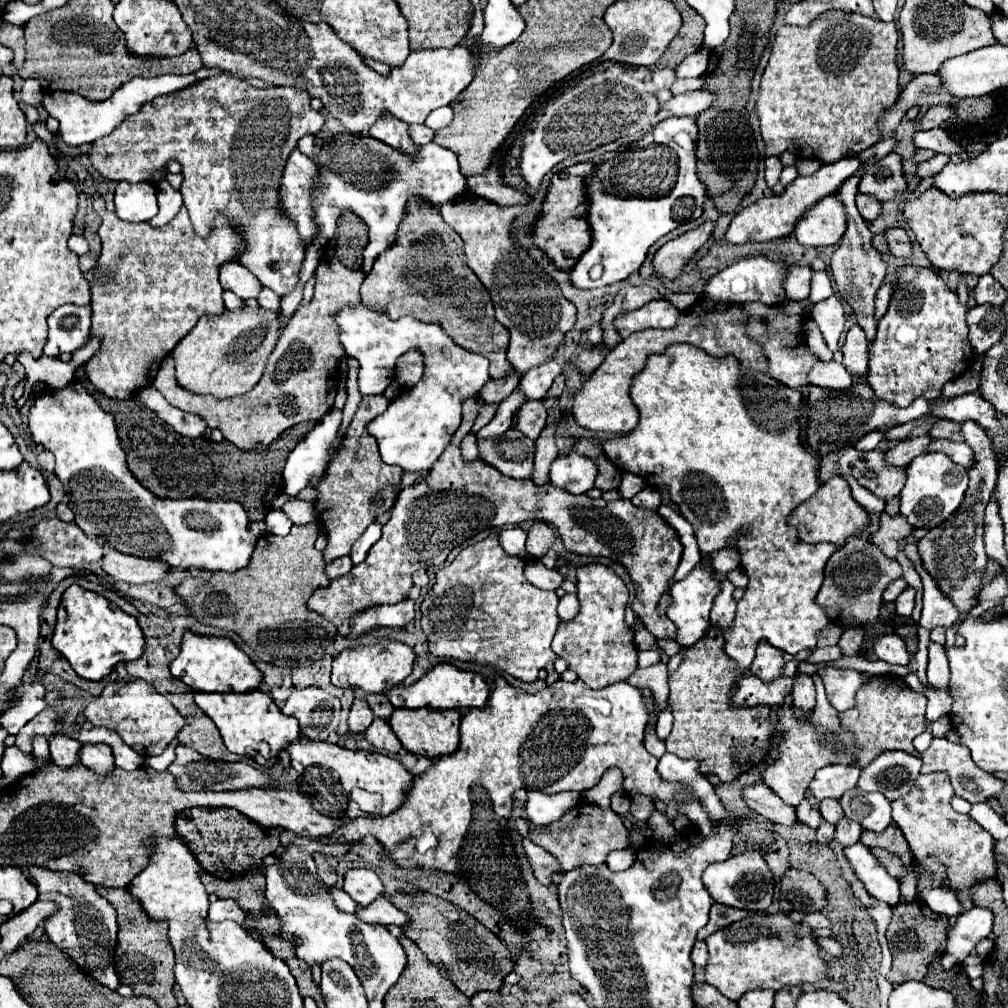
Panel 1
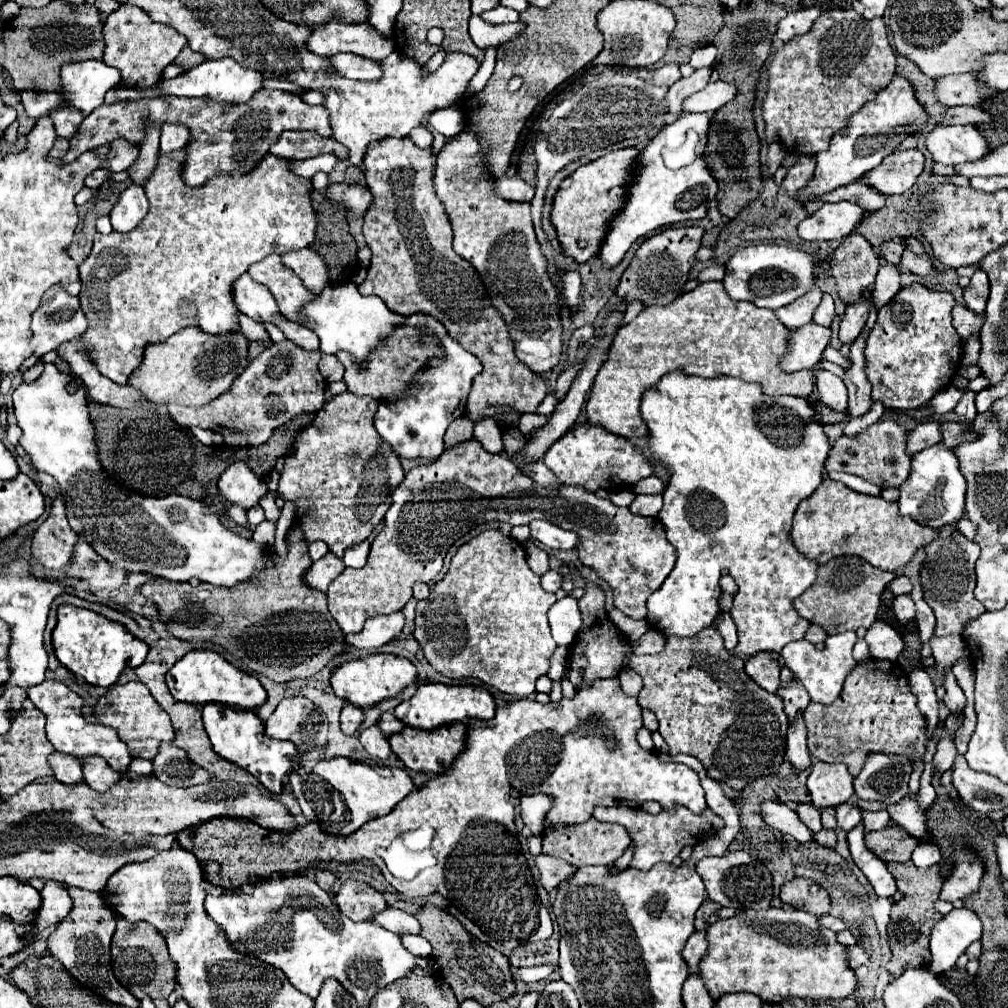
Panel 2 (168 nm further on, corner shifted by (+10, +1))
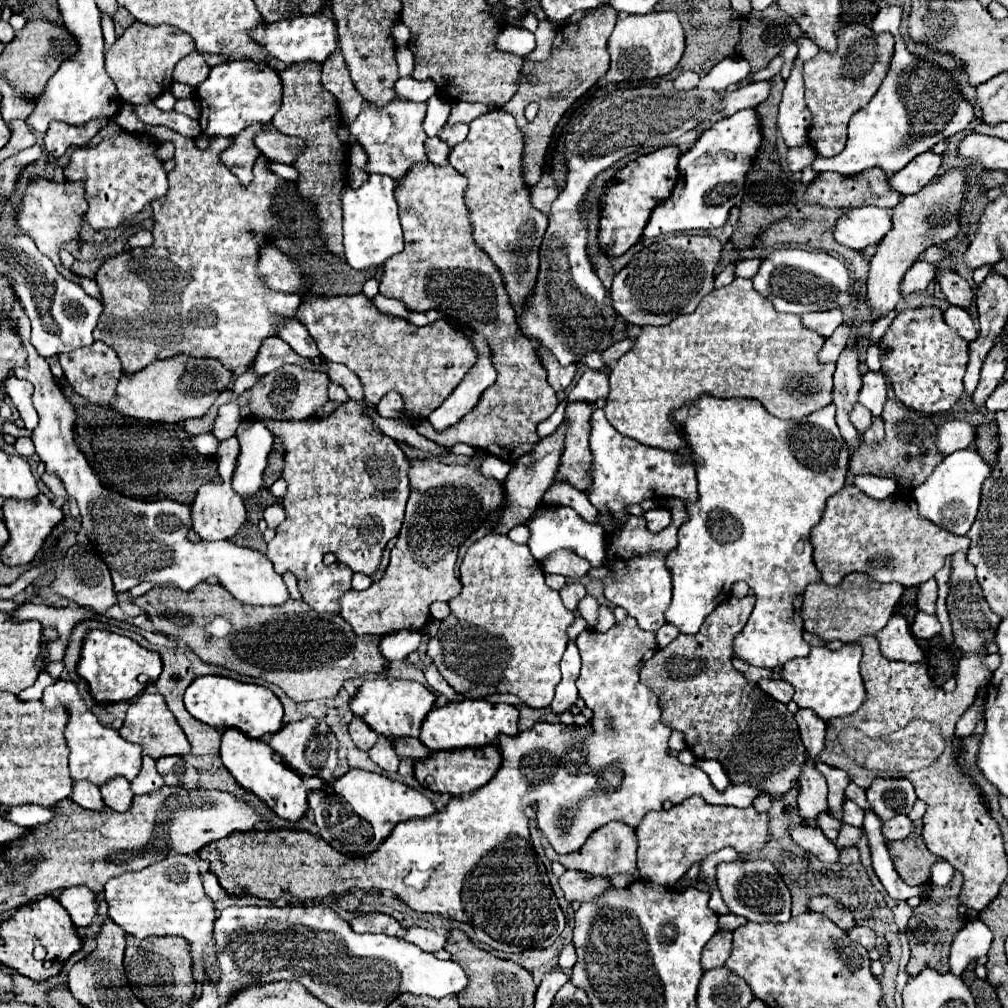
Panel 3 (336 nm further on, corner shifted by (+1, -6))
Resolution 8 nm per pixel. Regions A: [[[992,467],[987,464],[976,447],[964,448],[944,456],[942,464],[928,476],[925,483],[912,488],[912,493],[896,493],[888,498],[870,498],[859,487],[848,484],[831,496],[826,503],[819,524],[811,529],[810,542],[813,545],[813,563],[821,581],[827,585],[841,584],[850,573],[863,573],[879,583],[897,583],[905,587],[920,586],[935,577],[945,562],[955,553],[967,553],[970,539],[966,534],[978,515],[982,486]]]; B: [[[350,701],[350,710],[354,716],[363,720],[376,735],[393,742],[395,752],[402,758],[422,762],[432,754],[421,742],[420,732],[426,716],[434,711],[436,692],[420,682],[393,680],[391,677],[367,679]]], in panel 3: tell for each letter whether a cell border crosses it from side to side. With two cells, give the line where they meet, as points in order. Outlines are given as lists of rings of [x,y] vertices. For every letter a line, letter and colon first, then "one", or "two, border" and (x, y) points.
A: two, border (911, 493), (916, 501), (917, 511), (921, 515), (953, 533), (965, 535)
B: two, border (419, 739), (398, 738), (392, 741)

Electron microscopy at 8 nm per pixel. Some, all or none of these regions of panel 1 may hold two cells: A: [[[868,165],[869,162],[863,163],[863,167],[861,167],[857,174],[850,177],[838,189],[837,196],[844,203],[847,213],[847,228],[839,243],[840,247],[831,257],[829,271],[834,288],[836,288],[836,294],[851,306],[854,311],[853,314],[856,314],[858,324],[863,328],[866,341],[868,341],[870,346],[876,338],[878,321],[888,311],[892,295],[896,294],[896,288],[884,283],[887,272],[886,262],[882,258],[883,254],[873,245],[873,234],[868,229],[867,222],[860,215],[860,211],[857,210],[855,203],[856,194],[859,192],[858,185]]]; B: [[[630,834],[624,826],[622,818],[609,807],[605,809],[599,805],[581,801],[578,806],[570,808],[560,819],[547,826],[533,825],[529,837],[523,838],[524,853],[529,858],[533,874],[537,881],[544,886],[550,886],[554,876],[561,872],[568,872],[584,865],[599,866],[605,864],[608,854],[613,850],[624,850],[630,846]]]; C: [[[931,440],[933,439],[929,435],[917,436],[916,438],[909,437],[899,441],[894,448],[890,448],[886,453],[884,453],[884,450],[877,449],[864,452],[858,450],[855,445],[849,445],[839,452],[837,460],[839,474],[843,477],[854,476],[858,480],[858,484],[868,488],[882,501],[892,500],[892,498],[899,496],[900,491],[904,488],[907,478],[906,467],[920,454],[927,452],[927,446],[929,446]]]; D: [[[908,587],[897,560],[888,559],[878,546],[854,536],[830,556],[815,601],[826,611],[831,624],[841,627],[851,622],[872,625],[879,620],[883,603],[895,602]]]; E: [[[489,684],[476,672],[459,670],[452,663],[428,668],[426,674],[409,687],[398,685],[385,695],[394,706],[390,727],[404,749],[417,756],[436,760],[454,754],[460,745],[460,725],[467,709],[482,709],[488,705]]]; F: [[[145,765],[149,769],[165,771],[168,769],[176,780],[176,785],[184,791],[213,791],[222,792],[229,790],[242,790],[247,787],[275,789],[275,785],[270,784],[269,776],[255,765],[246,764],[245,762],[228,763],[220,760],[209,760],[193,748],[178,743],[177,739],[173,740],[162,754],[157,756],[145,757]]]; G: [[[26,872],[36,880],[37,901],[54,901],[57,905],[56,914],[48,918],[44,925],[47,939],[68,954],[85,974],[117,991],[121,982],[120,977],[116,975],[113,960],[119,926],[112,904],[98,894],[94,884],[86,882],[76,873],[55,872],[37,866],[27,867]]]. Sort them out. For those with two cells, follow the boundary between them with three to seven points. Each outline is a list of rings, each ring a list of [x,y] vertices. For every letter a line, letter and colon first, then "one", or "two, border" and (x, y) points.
A: two, border (883, 282), (874, 297), (874, 316), (878, 320)
B: two, border (529, 836), (535, 843), (541, 845), (556, 858), (562, 871)
C: two, border (885, 453), (884, 460), (888, 464), (905, 467)
D: two, border (902, 577), (896, 578), (882, 592), (883, 602)
E: two, border (395, 709), (457, 709), (462, 712)
F: two, border (178, 743), (174, 748), (174, 757), (168, 768)
G: one

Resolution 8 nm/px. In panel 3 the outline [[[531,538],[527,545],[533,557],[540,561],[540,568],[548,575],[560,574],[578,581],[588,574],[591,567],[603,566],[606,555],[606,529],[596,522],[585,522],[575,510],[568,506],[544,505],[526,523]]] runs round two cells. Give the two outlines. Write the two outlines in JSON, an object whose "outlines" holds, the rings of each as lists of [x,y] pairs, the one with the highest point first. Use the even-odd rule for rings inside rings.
{"outlines":[[[[544,505],[538,507],[537,514],[526,523],[531,538],[527,545],[533,557],[537,560],[544,560],[556,549],[567,548],[573,550],[580,558],[587,560],[592,567],[603,566],[607,559],[606,555],[606,529],[600,527],[596,522],[590,524],[585,522],[575,510],[568,506]]],[[[567,548],[556,549],[550,556],[540,560],[540,568],[542,568],[543,573],[560,574],[566,578],[574,578],[574,581],[586,576],[591,567],[592,565],[587,560],[580,558],[573,550]]]]}

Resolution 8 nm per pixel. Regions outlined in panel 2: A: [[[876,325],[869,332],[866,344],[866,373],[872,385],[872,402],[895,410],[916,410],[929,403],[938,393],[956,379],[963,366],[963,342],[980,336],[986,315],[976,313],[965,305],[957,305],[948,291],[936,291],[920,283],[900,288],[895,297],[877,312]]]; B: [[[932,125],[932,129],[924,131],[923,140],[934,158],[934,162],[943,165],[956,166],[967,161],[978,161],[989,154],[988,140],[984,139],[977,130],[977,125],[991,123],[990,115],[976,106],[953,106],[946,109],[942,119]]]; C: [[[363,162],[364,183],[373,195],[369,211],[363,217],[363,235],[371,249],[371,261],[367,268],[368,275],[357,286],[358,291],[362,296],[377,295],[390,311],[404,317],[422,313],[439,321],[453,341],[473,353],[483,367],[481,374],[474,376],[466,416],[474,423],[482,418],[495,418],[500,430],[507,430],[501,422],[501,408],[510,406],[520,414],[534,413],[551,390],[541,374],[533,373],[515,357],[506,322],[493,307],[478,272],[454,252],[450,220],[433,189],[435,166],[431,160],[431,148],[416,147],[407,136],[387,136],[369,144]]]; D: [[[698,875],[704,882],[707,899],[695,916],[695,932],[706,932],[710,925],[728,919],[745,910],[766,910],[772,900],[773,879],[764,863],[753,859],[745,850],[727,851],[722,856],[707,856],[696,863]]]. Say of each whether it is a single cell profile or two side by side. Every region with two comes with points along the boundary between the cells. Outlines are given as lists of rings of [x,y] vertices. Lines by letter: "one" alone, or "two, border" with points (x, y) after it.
A: two, border (956, 305), (951, 309), (951, 325), (963, 341)
B: two, border (936, 125), (973, 124), (976, 126)
C: one
D: two, border (707, 900), (728, 906), (737, 911)

